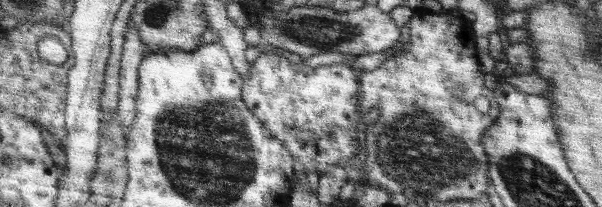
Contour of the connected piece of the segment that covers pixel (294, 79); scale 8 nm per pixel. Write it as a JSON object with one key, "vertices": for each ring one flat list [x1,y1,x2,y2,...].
{"vertices":[[261,53,250,63,243,100,269,128,270,134,294,154,294,162,300,162,305,170,312,168,320,175,333,166,350,163,355,155,360,155,364,130,380,118,380,109,370,109,364,114,358,110,361,96,358,76,353,67,345,63,311,67,290,62,278,53]]}

